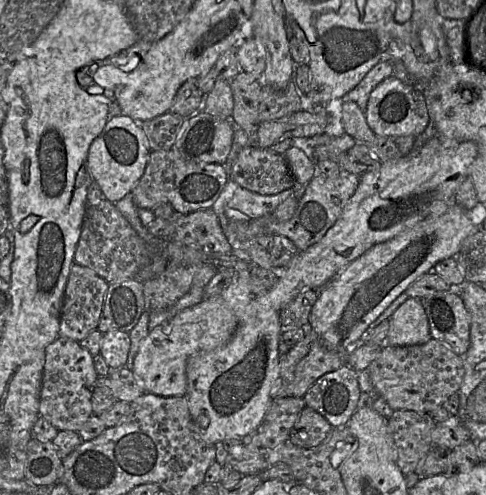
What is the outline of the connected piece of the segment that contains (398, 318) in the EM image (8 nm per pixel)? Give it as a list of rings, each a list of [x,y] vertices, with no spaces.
[[[409,297],[390,317],[386,344],[414,346],[431,339],[429,324],[420,299]]]

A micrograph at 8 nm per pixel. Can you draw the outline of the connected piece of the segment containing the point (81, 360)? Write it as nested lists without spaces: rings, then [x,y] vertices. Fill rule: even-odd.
[[[59,336],[45,349],[42,384],[39,398],[39,417],[43,417],[58,431],[75,431],[93,414],[92,395],[98,375],[93,356],[79,342]]]

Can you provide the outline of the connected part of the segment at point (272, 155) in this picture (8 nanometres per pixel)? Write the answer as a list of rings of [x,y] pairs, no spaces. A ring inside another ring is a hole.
[[[258,146],[242,148],[232,166],[231,179],[239,186],[262,195],[278,194],[297,183],[284,154]]]

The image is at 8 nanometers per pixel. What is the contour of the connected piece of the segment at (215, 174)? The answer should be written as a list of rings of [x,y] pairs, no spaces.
[[[174,149],[151,151],[145,171],[130,195],[138,209],[153,209],[159,203],[170,203],[182,215],[211,208],[228,181],[223,164],[187,161]]]

